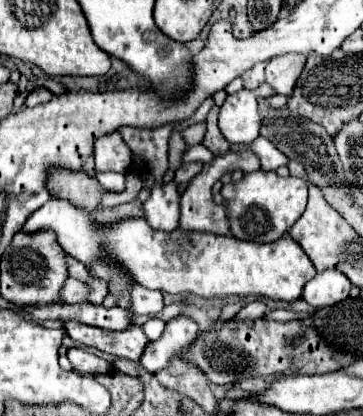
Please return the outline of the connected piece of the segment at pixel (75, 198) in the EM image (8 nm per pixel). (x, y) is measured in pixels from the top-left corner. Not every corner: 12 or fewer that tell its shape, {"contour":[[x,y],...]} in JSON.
{"contour":[[52,169],[48,189],[88,211],[106,191],[86,173]]}

